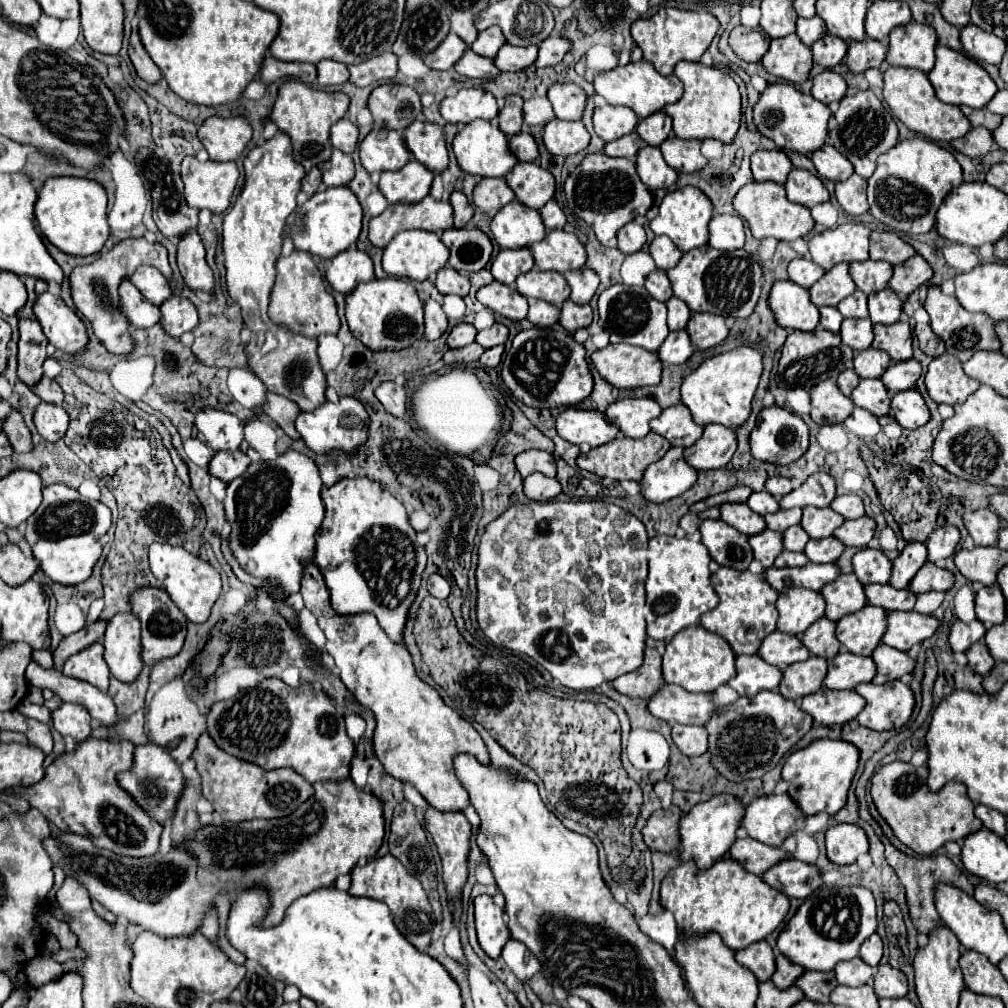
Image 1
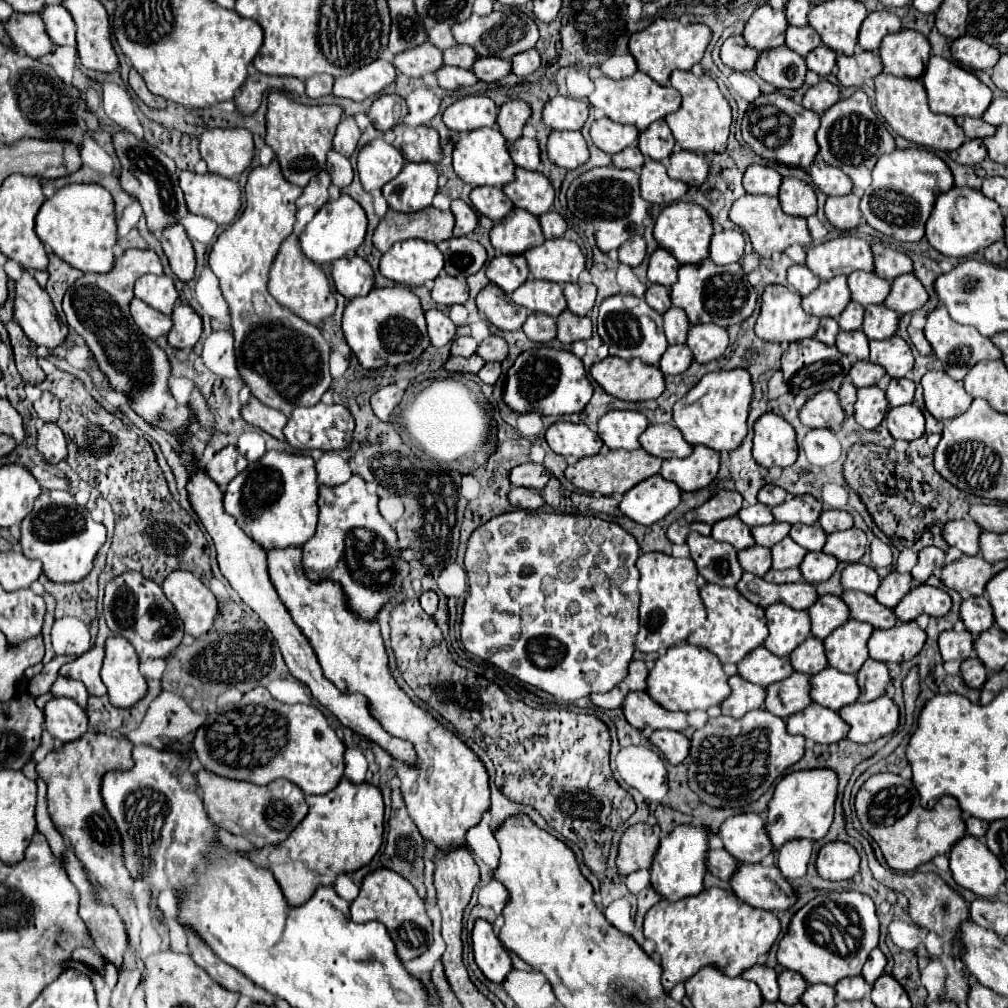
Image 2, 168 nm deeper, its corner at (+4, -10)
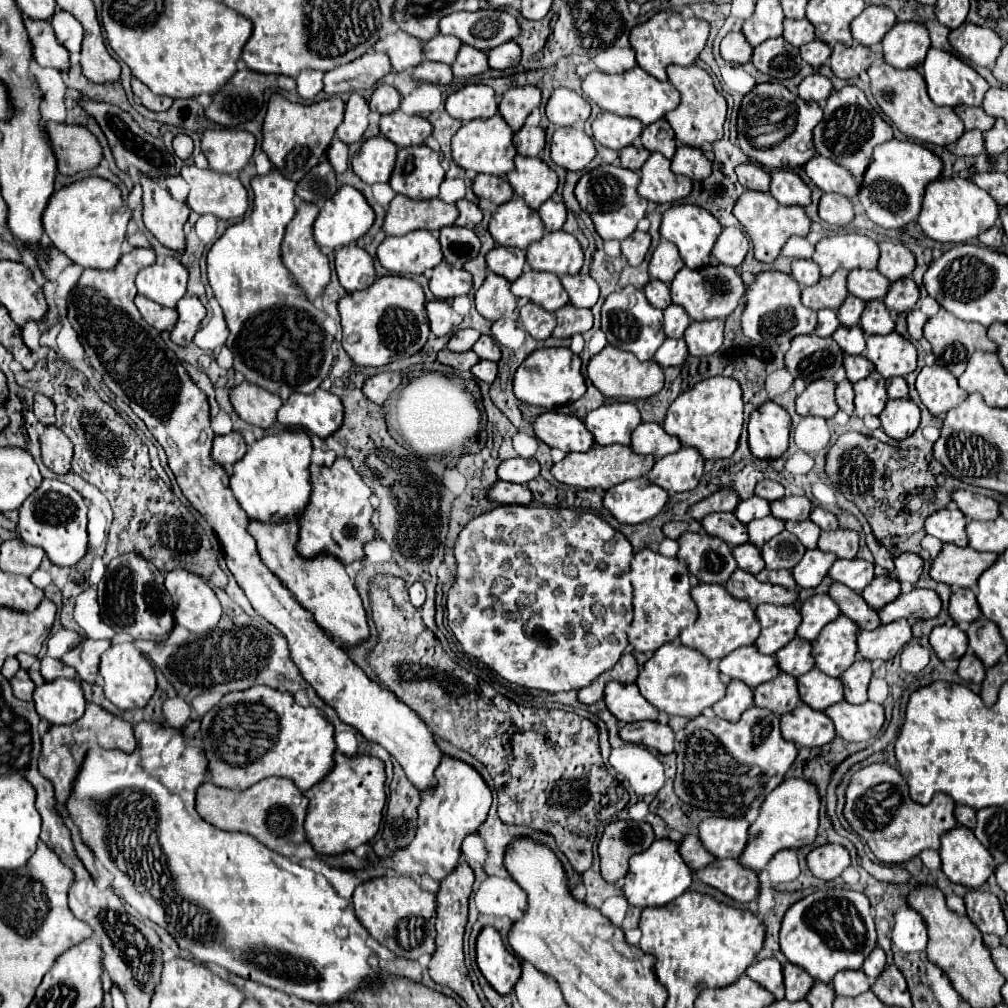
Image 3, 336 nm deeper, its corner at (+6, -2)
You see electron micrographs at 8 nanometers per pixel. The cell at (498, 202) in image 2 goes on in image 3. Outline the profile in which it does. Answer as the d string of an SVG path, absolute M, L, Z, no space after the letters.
M478 174L474 178L472 192L478 198L490 200L496 206L512 200L512 196L514 196L514 190L512 190L512 186L508 184L506 178L502 178L502 176L488 176L488 174Z

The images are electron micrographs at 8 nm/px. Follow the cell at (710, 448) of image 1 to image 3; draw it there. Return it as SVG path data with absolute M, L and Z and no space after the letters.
M680 448L678 452L660 458L648 478L668 492L688 492L698 486L704 474L704 464L706 460L702 460L698 450Z

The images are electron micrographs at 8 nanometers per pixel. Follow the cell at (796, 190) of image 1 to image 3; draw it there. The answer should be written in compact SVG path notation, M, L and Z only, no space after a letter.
M774 170L770 194L784 206L808 206L810 204L810 188L804 180L792 170Z

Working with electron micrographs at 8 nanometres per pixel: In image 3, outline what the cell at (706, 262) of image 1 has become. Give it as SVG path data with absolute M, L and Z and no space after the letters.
M718 264L718 266L702 266L700 270L692 270L684 266L670 284L672 302L682 306L692 320L724 320L728 318L740 304L746 294L746 286L736 268Z

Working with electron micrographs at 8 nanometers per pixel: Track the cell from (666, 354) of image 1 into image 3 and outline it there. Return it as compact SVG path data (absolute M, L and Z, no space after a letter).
M666 338L664 344L658 348L654 360L662 366L662 368L668 368L668 366L680 366L684 360L688 358L688 348L686 348L686 342L680 338L680 340L670 340Z

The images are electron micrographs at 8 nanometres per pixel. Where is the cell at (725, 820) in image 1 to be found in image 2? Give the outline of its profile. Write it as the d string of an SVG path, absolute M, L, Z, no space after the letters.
M678 826L668 836L660 840L660 846L652 858L650 868L650 886L654 888L654 882L658 888L654 888L656 894L666 898L668 902L680 900L686 896L696 896L702 892L702 878L706 874L706 852L708 852L708 838L706 830L698 826Z

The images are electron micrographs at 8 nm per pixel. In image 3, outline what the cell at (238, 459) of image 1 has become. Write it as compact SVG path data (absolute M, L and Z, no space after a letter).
M230 432L226 436L216 436L214 446L212 446L212 460L220 466L232 466L236 464L242 456L246 454L244 450L244 440L238 432Z

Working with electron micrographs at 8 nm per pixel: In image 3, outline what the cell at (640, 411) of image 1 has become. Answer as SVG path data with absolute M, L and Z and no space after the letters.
M612 402L592 410L584 424L600 446L630 444L632 430L640 424L640 412L632 402Z

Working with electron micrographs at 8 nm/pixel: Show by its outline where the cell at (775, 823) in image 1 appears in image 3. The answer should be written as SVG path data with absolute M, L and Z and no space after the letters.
M706 818L700 822L700 840L716 858L740 858L748 840L746 818Z

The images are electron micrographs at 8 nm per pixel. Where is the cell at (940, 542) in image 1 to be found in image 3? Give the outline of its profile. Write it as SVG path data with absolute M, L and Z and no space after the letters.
M904 552L900 556L896 556L894 560L896 564L896 578L900 582L910 582L912 586L918 582L920 574L922 574L922 566L924 566L924 560L920 554L914 554L914 552Z

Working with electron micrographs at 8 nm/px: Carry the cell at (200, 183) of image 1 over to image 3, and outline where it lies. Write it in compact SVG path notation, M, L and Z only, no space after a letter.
M184 166L182 178L190 184L188 206L198 214L214 214L230 220L244 216L248 208L248 192L242 182L230 174Z

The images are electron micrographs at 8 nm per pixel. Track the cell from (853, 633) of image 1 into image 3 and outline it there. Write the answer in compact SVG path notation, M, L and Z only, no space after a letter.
M840 616L838 620L826 624L820 636L812 642L816 668L828 676L842 676L856 660L856 634L858 624L850 618Z

